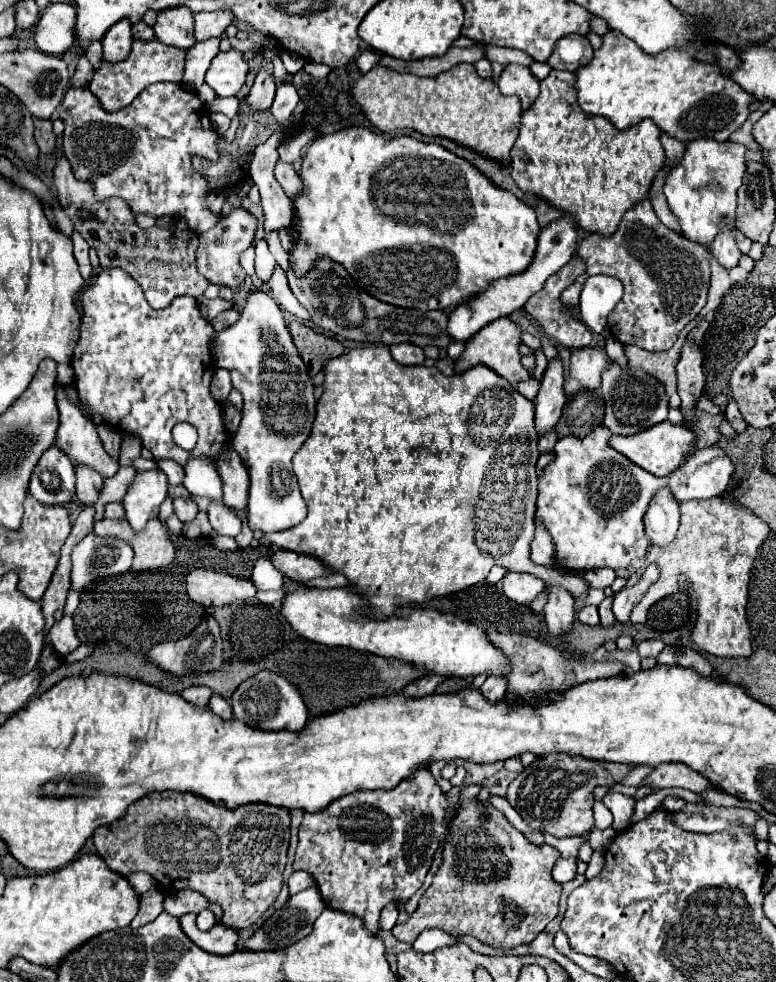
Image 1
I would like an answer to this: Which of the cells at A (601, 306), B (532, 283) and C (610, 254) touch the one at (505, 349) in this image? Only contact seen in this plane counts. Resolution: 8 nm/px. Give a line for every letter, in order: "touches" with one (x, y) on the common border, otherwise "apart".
A: apart
B: touches (486, 325)
C: apart

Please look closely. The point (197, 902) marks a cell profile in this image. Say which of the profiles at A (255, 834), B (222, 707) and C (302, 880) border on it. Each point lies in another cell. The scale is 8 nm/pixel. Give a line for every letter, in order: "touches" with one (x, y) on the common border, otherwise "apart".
A: touches (204, 897)
B: apart
C: apart

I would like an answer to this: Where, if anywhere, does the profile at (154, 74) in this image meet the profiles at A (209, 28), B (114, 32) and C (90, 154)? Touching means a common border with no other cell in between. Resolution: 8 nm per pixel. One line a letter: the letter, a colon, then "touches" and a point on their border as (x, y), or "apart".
A: apart
B: touches (123, 59)
C: touches (132, 100)

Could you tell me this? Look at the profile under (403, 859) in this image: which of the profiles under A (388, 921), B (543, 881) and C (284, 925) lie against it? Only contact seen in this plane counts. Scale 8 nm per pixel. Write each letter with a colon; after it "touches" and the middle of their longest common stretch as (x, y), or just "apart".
A: touches (381, 913)
B: touches (449, 824)
C: touches (321, 896)

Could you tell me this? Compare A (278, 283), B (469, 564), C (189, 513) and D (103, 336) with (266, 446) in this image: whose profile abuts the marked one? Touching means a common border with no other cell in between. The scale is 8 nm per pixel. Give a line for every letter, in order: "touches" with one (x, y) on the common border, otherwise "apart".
A: touches (275, 299)
B: touches (296, 476)
C: apart
D: touches (211, 351)

